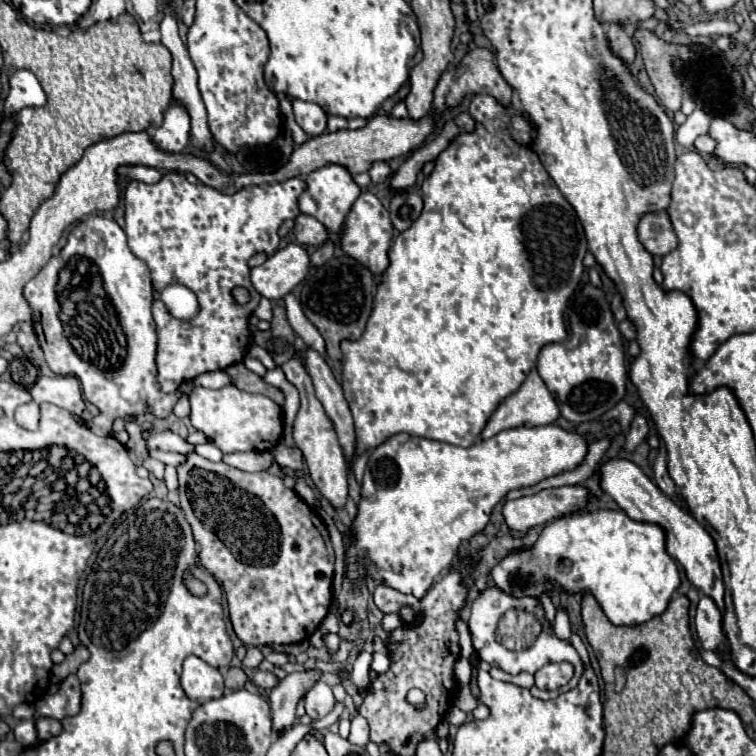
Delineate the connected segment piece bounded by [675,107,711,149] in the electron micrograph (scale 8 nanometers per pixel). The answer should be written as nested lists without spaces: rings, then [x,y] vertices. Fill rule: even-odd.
[[[697,107],[689,117],[687,121],[679,127],[675,139],[679,145],[683,145],[685,149],[691,149],[693,147],[693,141],[699,137],[699,135],[705,135],[707,129],[709,129],[709,121],[711,121],[711,115],[703,109],[703,107]]]

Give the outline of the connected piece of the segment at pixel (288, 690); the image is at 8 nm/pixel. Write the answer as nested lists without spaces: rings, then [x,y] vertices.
[[[309,669],[305,673],[291,673],[275,689],[271,689],[269,705],[275,737],[281,737],[295,725],[295,705],[317,683],[317,677],[319,671],[315,669]]]

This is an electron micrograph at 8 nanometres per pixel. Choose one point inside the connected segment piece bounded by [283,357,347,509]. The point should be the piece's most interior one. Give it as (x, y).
(313, 432)

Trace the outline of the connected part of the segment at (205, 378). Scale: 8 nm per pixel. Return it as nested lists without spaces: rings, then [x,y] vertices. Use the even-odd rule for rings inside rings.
[[[213,371],[213,373],[203,373],[201,377],[193,379],[193,387],[205,387],[209,389],[221,389],[225,385],[233,383],[231,375],[227,371]]]

